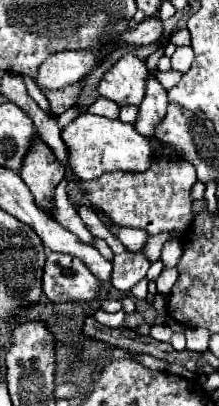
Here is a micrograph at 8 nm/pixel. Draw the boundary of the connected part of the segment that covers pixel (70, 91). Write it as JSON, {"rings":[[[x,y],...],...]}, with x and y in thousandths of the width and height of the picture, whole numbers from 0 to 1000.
{"rings":[[[365,202],[320,207],[320,217],[283,217],[283,227],[210,227],[210,241],[228,246],[237,281],[274,286],[283,276],[301,276],[347,251],[356,232],[365,232]]]}

